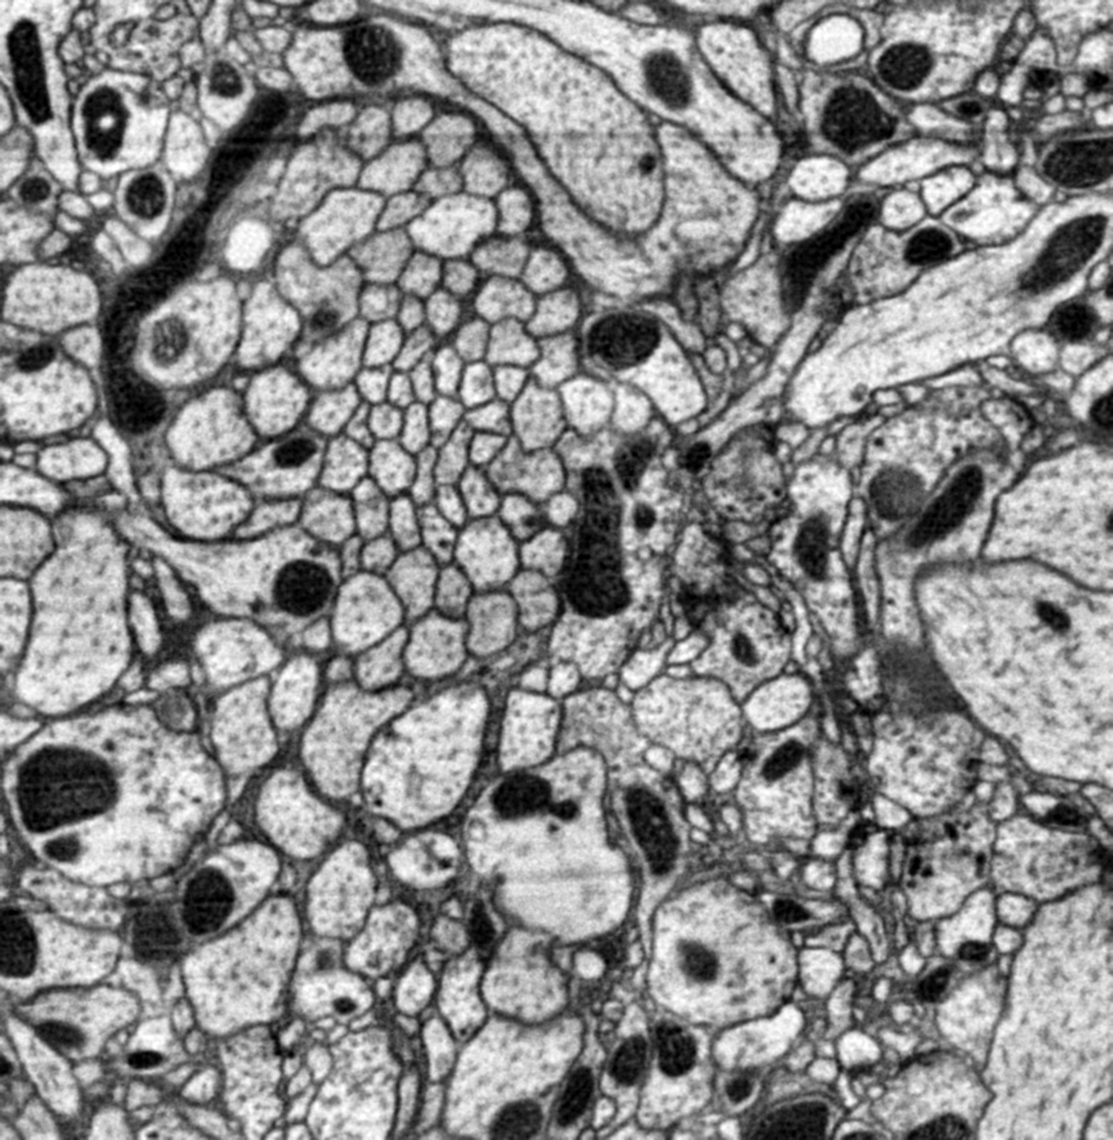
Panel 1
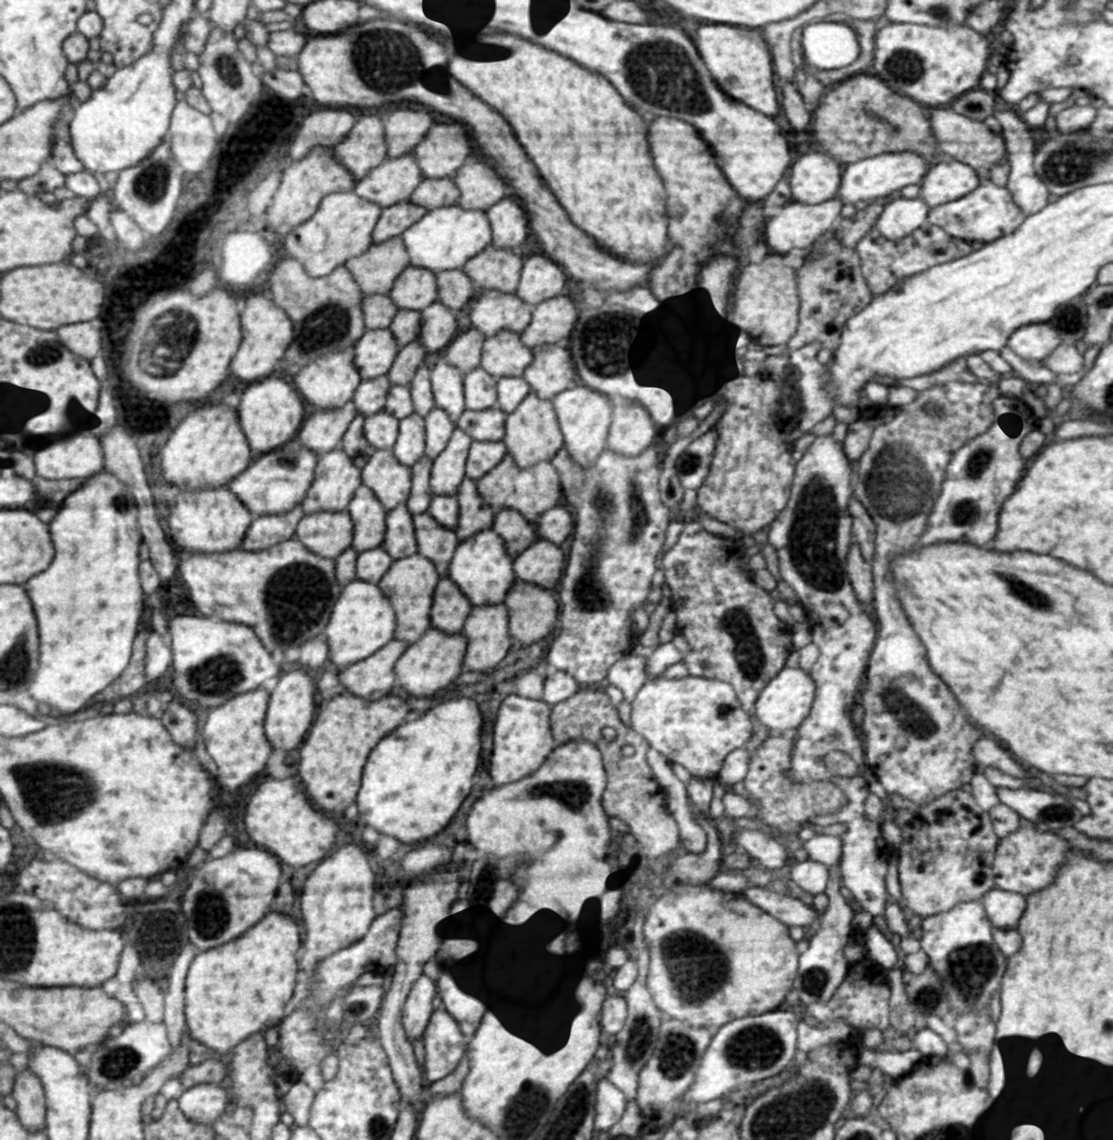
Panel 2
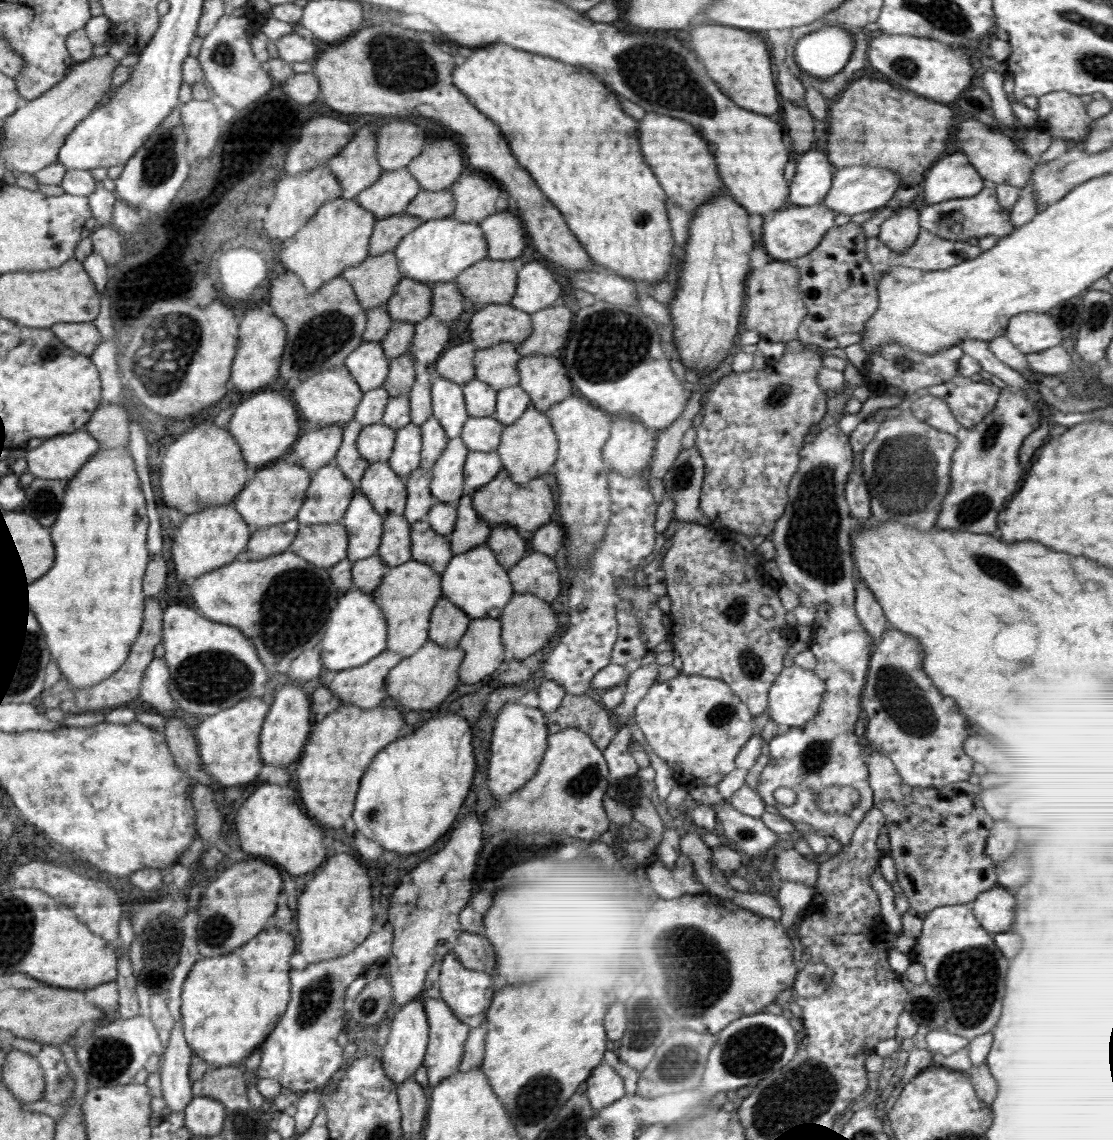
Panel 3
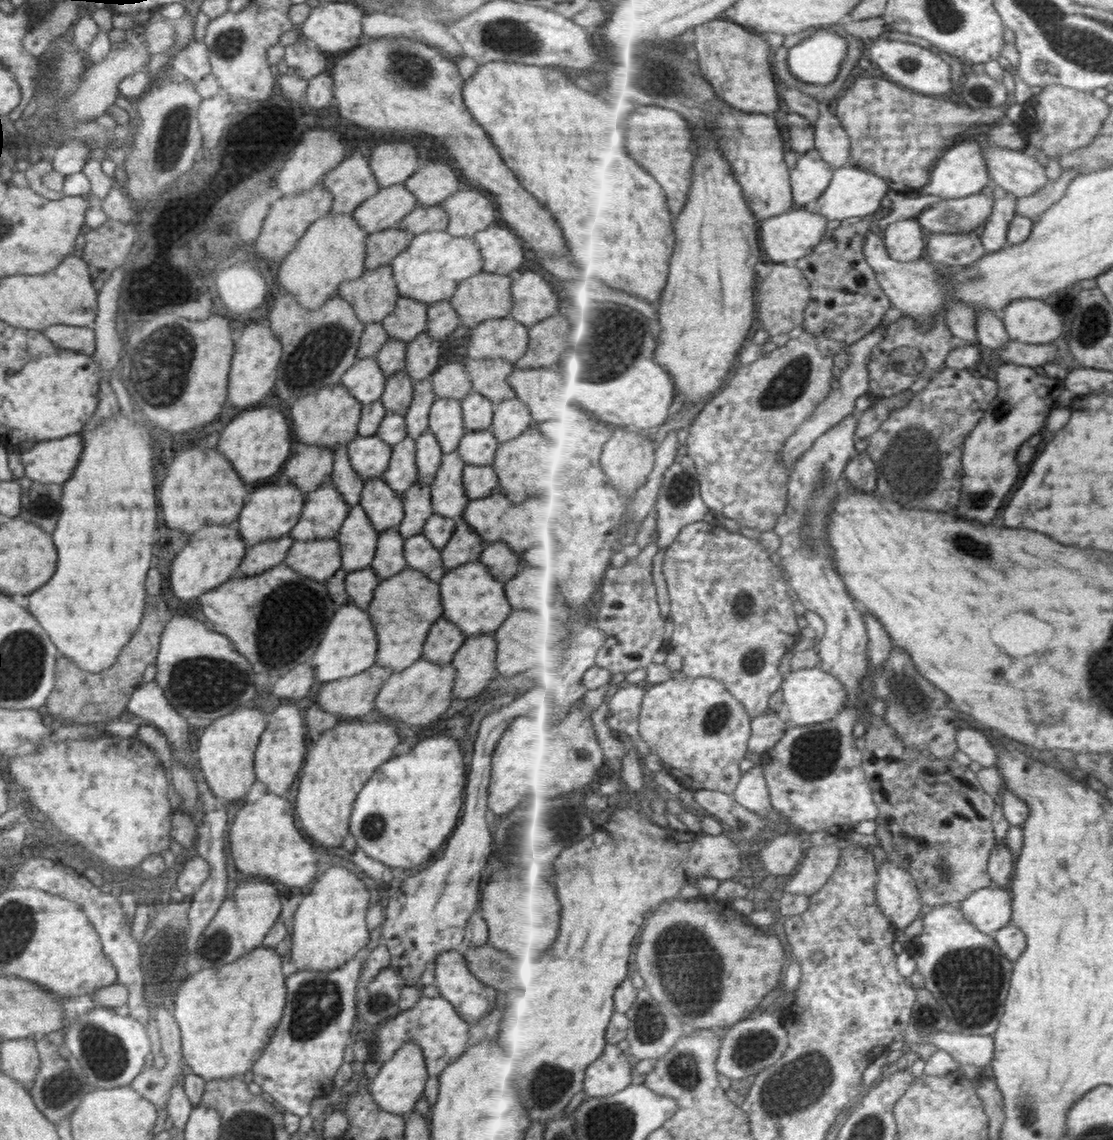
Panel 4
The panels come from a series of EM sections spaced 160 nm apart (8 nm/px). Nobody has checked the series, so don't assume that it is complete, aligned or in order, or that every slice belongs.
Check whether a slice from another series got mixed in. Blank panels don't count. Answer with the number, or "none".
none

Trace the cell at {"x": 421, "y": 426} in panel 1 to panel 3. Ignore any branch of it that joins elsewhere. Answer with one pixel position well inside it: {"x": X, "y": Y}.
{"x": 407, "y": 456}

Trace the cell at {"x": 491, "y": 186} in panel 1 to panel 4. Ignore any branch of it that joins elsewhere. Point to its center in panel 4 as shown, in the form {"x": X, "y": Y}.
{"x": 470, "y": 212}

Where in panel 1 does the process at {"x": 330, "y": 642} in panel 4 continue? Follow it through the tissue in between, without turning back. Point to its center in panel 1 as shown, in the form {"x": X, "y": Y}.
{"x": 367, "y": 609}

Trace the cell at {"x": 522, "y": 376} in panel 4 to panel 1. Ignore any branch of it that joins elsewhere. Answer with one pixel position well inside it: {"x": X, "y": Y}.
{"x": 560, "y": 357}

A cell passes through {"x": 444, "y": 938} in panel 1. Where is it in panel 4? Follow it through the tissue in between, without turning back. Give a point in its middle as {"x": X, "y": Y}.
{"x": 494, "y": 966}

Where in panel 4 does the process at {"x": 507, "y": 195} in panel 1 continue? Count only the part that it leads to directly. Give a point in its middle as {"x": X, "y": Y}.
{"x": 503, "y": 253}

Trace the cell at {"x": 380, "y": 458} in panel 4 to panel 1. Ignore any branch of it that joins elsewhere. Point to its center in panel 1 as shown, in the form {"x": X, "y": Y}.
{"x": 386, "y": 422}

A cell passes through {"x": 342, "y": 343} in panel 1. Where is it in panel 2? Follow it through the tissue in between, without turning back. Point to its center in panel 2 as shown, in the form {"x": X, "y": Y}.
{"x": 330, "y": 383}

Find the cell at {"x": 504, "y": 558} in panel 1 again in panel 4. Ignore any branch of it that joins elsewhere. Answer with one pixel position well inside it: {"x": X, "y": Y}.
{"x": 473, "y": 598}

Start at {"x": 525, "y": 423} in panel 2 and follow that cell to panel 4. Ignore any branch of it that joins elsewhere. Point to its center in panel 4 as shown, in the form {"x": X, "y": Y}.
{"x": 525, "y": 464}

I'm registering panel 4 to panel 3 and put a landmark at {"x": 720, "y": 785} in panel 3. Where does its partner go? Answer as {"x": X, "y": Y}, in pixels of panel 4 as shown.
{"x": 720, "y": 782}

